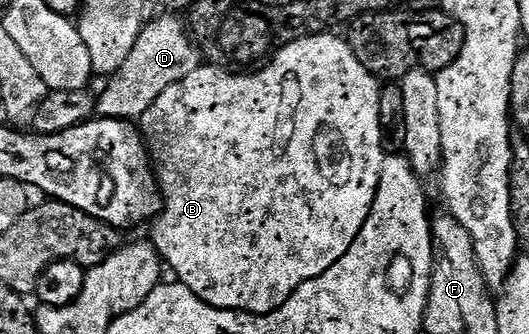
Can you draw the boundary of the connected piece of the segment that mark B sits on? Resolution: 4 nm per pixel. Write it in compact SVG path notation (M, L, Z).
M338 34L309 36L283 43L273 53L269 63L245 74L217 66L199 66L195 72L188 74L188 78L180 78L180 82L168 86L168 90L164 90L164 94L160 94L160 98L156 98L156 102L152 102L152 106L148 106L148 110L140 118L140 131L163 198L162 212L152 224L152 243L165 267L169 271L171 268L178 275L175 276L177 283L188 286L192 294L214 308L266 316L284 306L284 302L288 302L290 295L304 282L336 266L336 262L340 262L340 258L348 254L352 242L356 242L378 193L384 159L380 134L381 93L378 77L373 76L362 65L360 58L352 54L349 44Z

